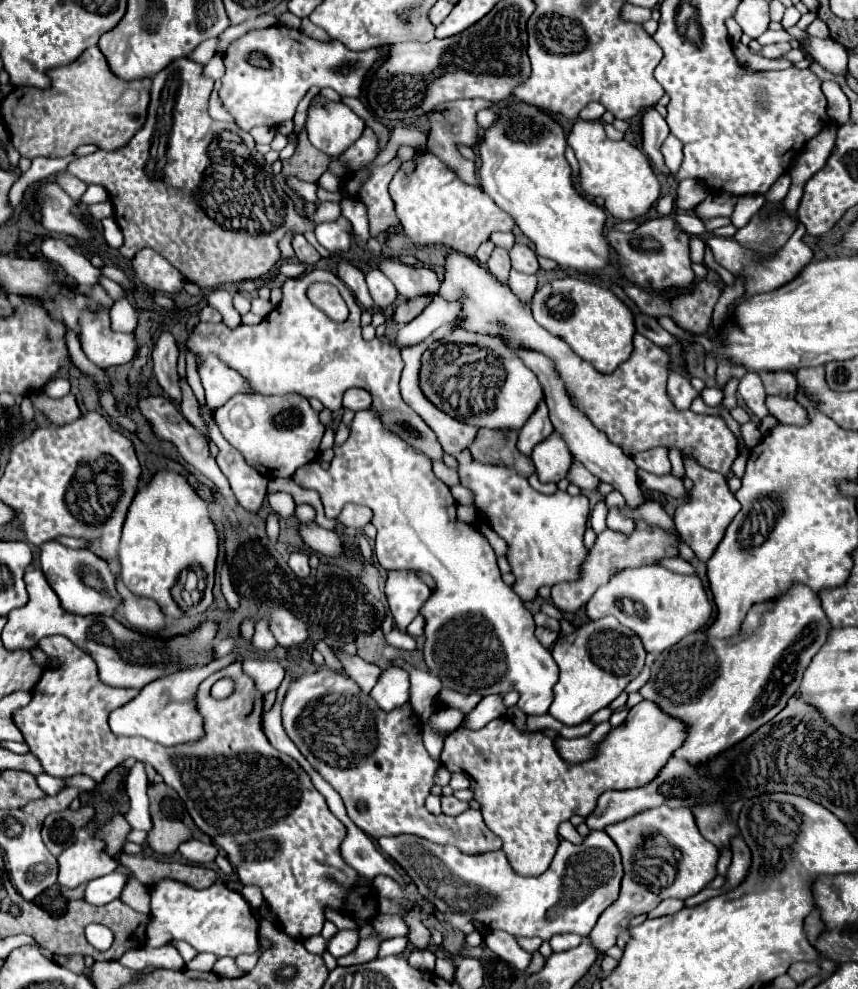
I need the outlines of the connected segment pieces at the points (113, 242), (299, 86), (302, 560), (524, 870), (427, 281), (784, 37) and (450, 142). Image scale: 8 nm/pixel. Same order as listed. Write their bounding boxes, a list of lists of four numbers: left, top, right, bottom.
[[103,217,123,249],[219,25,381,131],[289,553,309,577],[441,701,687,877],[377,261,439,299],[757,29,797,45],[427,99,495,185]]

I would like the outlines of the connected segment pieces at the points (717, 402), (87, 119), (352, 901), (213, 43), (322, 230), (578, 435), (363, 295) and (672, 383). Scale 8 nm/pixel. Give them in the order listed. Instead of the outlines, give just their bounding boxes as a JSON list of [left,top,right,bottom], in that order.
[[701,387,729,419],[1,47,151,157],[13,635,377,941],[189,37,219,65],[315,217,351,251],[513,347,647,509],[337,261,373,309],[667,371,697,409]]

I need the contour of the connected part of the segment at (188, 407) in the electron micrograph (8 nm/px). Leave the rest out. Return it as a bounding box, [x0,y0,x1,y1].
[179,377,207,437]

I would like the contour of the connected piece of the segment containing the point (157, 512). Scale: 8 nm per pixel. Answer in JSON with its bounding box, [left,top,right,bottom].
[119,471,219,617]

